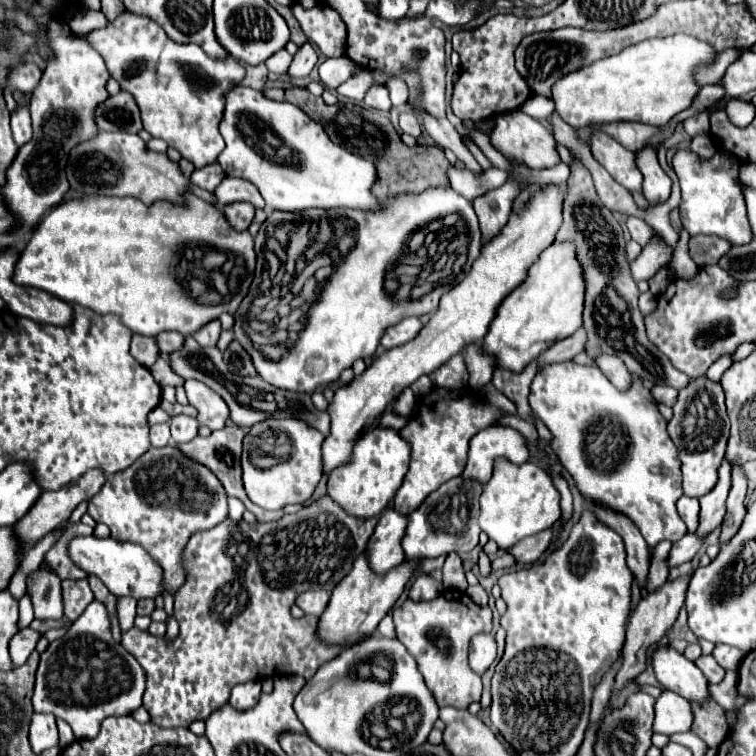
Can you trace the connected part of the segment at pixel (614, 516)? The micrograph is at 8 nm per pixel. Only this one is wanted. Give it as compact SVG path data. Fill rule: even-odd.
M587 505L589 509L595 511L595 515L599 517L599 521L605 521L611 529L615 529L623 541L625 541L625 549L627 549L627 565L633 571L633 575L639 581L639 589L645 591L647 585L647 575L649 575L649 559L651 559L651 551L645 545L645 541L641 539L639 529L625 517L619 513L613 513L609 509L603 507L595 507L595 505Z

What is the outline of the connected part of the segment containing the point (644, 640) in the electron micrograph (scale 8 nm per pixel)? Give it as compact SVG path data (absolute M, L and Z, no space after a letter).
M679 577L675 581L667 581L665 585L661 585L653 593L647 593L641 597L641 601L637 603L637 607L627 623L627 641L623 647L623 663L615 675L615 685L613 685L611 693L619 693L625 685L633 683L637 679L637 675L641 675L647 669L647 661L649 661L651 651L659 645L659 641L665 637L665 633L673 627L673 623L679 617L679 611L685 603L687 585L689 585L689 577Z

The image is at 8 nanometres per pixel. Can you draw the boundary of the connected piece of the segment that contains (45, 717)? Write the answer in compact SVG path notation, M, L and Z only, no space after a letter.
M33 713L31 717L31 727L29 727L29 741L33 751L39 755L41 751L49 747L57 747L57 725L55 717L51 713Z

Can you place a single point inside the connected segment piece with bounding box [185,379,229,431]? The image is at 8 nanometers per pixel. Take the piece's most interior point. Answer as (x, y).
(213, 412)

